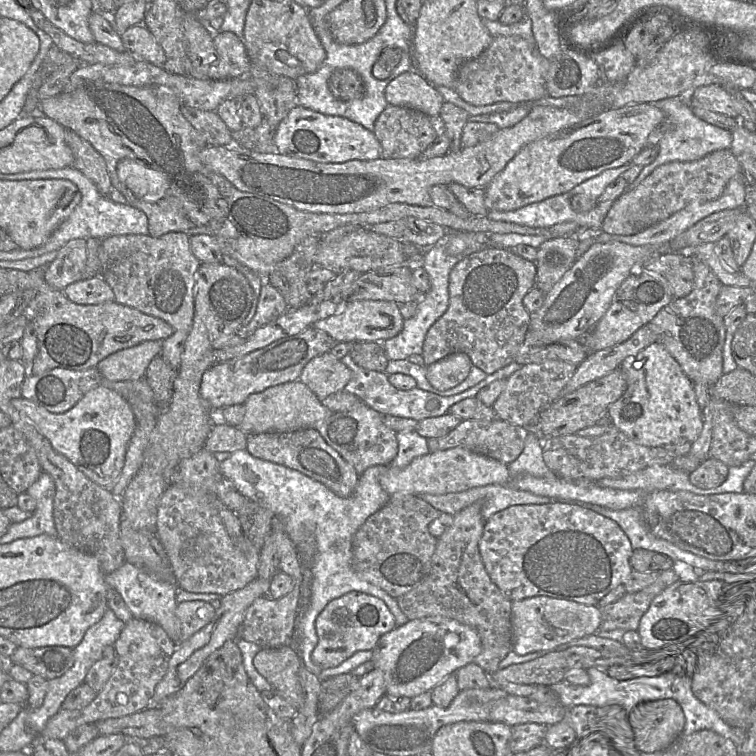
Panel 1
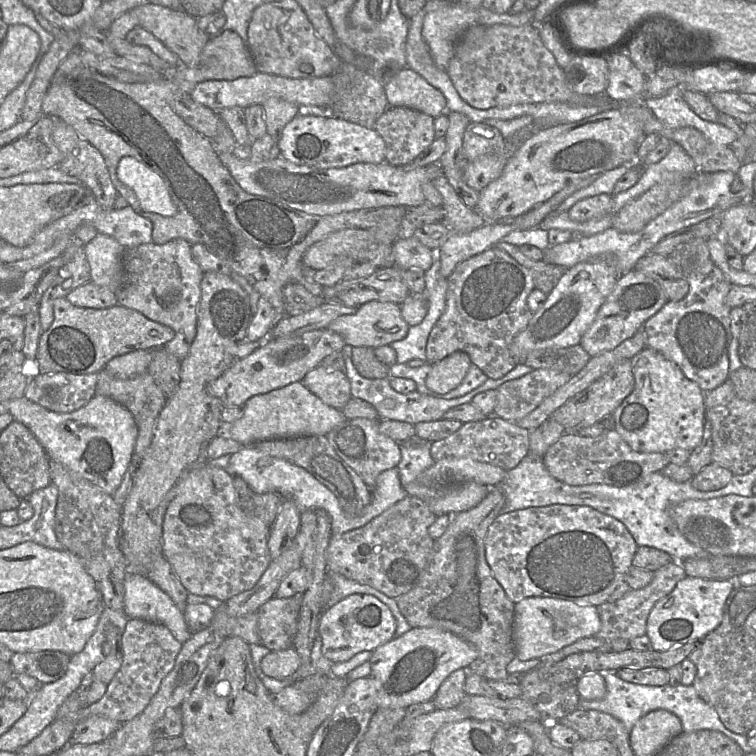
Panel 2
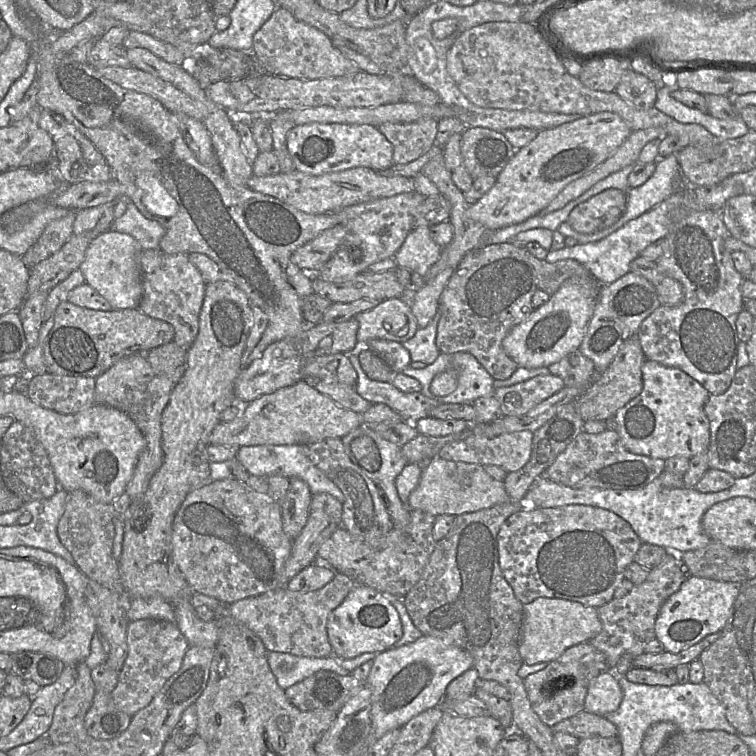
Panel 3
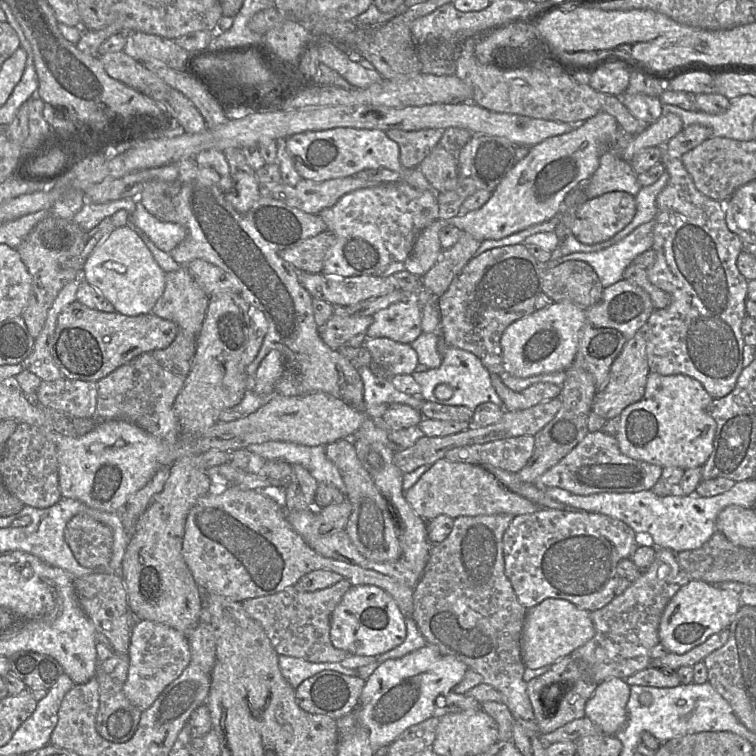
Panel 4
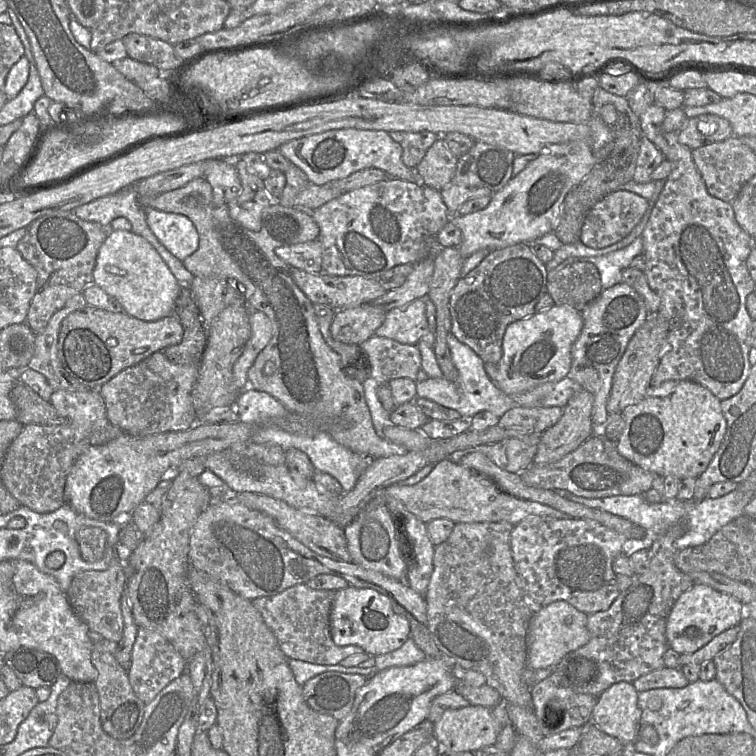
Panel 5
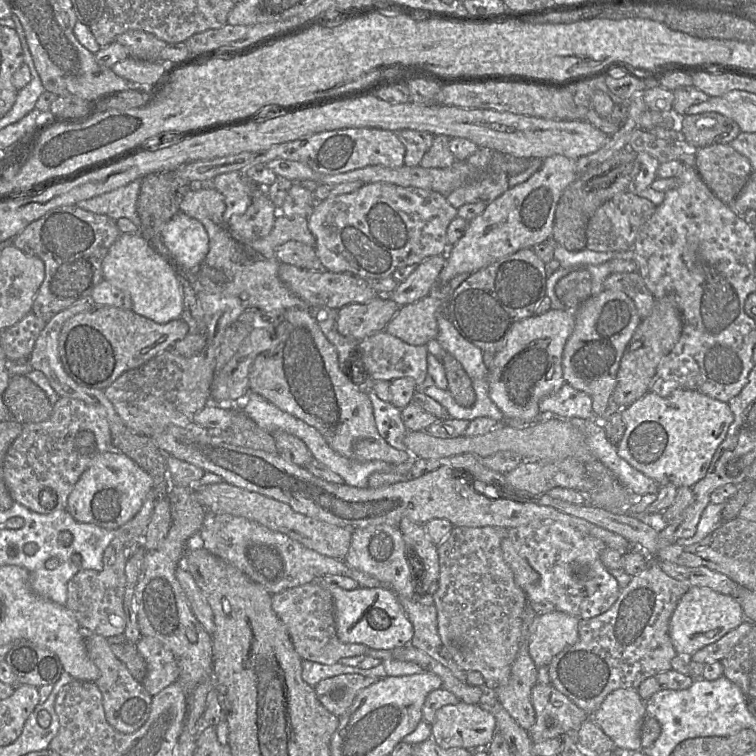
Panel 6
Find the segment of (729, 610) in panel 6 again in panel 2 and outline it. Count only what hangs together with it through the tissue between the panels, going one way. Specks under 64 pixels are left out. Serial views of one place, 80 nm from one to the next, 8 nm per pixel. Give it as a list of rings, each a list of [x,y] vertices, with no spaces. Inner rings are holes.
[[[691,576],[680,580],[670,594],[654,605],[649,614],[646,635],[650,639],[652,650],[667,651],[686,643],[701,641],[720,625],[725,603],[735,586],[734,580],[711,580]]]

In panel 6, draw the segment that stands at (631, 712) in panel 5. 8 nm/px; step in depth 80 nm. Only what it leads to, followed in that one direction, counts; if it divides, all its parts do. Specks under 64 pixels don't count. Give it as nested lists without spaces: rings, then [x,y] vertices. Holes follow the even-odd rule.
[[[636,689],[614,690],[590,718],[612,739],[616,748],[638,751],[641,747],[640,730],[646,717],[645,701]]]

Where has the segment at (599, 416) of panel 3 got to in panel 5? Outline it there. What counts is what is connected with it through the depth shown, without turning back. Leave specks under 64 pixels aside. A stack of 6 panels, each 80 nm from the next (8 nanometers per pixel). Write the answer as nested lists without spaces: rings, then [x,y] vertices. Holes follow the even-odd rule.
[[[657,313],[650,314],[643,325],[634,333],[614,372],[606,405],[609,414],[621,413],[626,407],[636,404],[644,398],[647,389],[651,385],[651,379],[660,357],[666,349],[668,334],[668,321]]]

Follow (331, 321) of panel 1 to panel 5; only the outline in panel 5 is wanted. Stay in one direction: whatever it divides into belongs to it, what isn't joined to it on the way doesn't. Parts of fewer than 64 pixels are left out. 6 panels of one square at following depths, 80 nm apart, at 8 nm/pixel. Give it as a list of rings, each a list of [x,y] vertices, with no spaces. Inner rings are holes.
[[[418,298],[407,305],[390,309],[374,335],[396,340],[402,344],[416,345],[429,331],[426,304]]]

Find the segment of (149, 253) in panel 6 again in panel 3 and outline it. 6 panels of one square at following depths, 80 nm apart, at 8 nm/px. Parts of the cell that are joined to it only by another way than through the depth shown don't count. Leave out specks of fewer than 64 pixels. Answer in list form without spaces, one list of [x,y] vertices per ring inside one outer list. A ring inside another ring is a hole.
[[[109,229],[92,240],[79,269],[85,282],[105,297],[113,309],[135,309],[142,298],[140,254],[142,248],[129,234]]]

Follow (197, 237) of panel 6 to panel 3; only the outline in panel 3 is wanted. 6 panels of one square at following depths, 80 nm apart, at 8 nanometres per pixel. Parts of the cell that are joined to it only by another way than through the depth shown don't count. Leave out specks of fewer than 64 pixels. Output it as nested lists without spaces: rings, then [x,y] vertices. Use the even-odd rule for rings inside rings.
[[[128,202],[125,213],[114,219],[110,229],[131,235],[142,250],[158,249],[165,233],[160,223],[146,218],[133,202]]]

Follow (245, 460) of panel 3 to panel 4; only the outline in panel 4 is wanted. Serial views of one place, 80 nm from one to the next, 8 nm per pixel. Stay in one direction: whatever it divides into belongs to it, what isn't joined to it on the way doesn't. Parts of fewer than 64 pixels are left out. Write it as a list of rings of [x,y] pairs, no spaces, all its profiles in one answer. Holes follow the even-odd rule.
[[[283,441],[250,444],[246,449],[265,460],[283,461],[303,466],[317,483],[336,487],[346,496],[346,486],[338,468],[327,458],[325,445],[306,446]]]

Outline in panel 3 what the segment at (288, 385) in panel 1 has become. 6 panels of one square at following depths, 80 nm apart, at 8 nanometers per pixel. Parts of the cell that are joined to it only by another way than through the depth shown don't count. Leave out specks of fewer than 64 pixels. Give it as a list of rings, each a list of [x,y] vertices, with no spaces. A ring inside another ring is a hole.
[[[300,380],[247,403],[236,419],[219,422],[210,435],[209,445],[309,445],[329,438],[341,439],[363,423],[361,414],[339,406],[318,392],[313,383]]]

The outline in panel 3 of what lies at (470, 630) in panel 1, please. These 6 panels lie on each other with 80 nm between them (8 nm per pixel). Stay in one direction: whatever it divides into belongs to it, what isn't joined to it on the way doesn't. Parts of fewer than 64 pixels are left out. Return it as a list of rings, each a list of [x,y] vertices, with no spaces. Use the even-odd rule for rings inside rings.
[[[427,635],[378,653],[365,682],[371,691],[371,728],[366,737],[367,748],[387,732],[400,729],[421,712],[439,706],[448,684],[472,667],[470,654]]]

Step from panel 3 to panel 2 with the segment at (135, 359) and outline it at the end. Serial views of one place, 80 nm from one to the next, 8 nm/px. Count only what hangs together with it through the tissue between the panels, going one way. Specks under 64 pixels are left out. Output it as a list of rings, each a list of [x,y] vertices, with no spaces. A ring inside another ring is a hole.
[[[105,369],[98,372],[96,394],[115,400],[126,407],[133,415],[138,427],[138,437],[133,452],[133,462],[136,463],[137,468],[139,461],[151,444],[156,420],[168,397],[147,371],[132,378],[120,379],[113,377]]]

